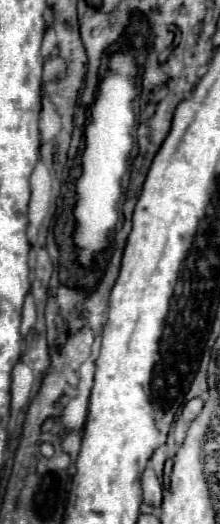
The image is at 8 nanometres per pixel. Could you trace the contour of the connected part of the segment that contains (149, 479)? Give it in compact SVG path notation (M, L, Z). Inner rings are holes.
M147 468L143 472L143 502L151 504L155 508L161 506L161 484L159 484L153 468Z

